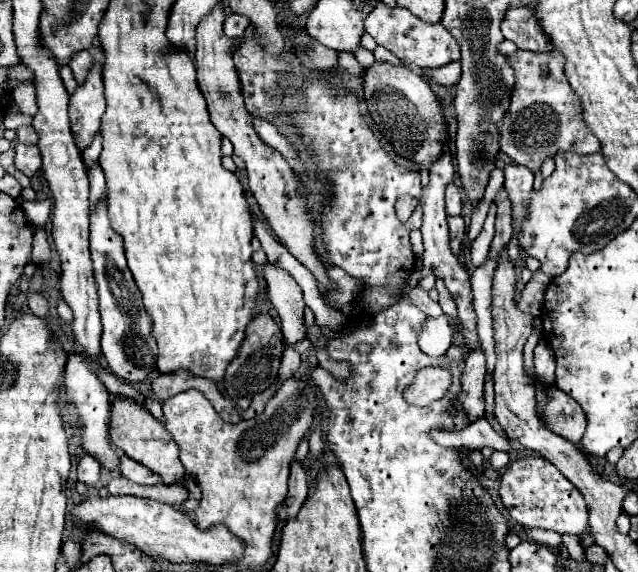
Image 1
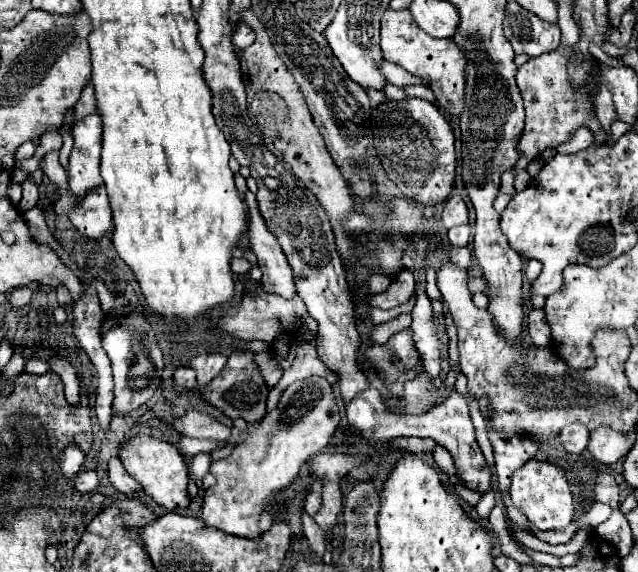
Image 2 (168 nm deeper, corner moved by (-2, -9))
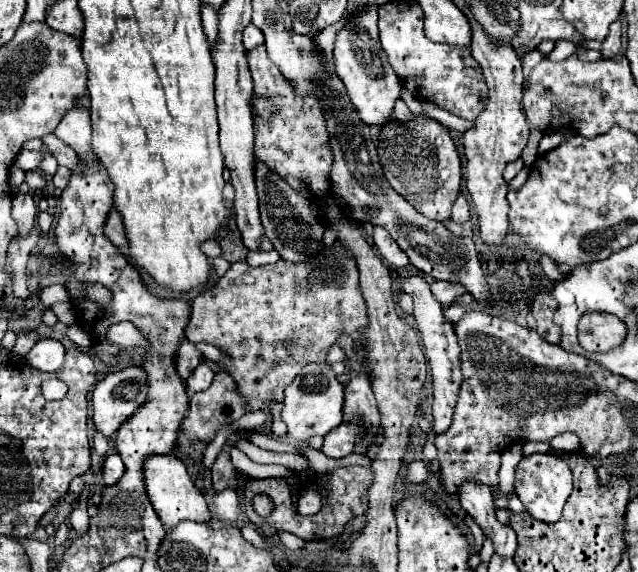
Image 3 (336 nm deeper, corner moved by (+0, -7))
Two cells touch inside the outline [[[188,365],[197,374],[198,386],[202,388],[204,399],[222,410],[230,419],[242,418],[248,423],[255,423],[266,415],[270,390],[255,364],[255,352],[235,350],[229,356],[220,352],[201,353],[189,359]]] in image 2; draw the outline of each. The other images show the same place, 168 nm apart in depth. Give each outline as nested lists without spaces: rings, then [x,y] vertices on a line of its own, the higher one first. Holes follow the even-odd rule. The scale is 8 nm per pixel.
[[[235,350],[228,356],[227,364],[223,366],[219,375],[202,387],[202,396],[230,419],[242,418],[248,423],[255,423],[261,421],[266,415],[269,391],[259,367],[255,364],[255,352]]]
[[[201,353],[189,359],[189,366],[197,374],[198,386],[201,388],[217,377],[223,366],[227,364],[228,356],[223,353]]]

